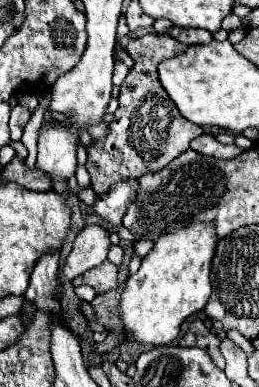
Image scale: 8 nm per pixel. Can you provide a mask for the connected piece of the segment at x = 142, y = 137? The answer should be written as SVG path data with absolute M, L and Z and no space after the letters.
M146 34L126 46L136 64L120 86L120 106L110 122L110 134L88 146L86 170L92 178L92 190L96 194L106 194L120 180L136 180L146 172L158 172L162 166L170 164L176 156L188 150L190 142L204 132L176 110L176 104L160 86L156 74L156 68L164 58L172 58L184 48L184 44L168 34Z

